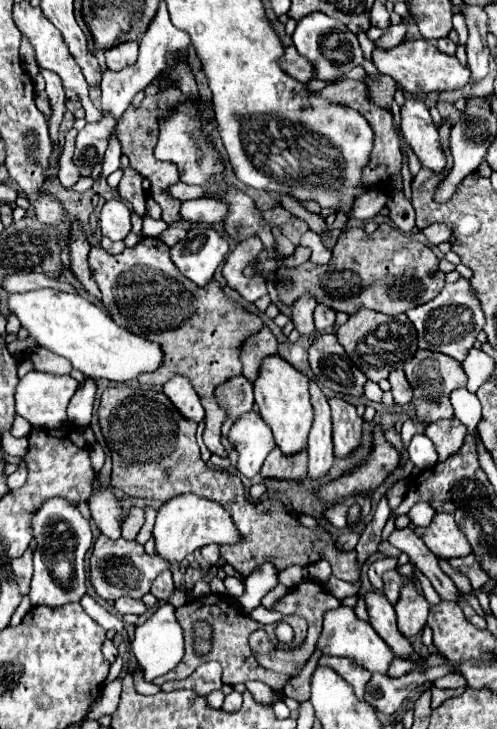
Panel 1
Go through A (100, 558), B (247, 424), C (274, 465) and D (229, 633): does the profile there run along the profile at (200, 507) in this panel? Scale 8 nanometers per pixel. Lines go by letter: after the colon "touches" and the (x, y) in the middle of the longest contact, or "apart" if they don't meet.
A: touches (164, 558)
B: apart
C: apart
D: apart

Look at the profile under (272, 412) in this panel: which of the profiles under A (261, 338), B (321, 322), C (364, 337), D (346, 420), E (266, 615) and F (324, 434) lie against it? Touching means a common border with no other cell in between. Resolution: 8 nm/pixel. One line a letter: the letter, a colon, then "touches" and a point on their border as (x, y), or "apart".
A: touches (260, 364)
B: apart
C: apart
D: apart
E: apart
F: touches (313, 412)

